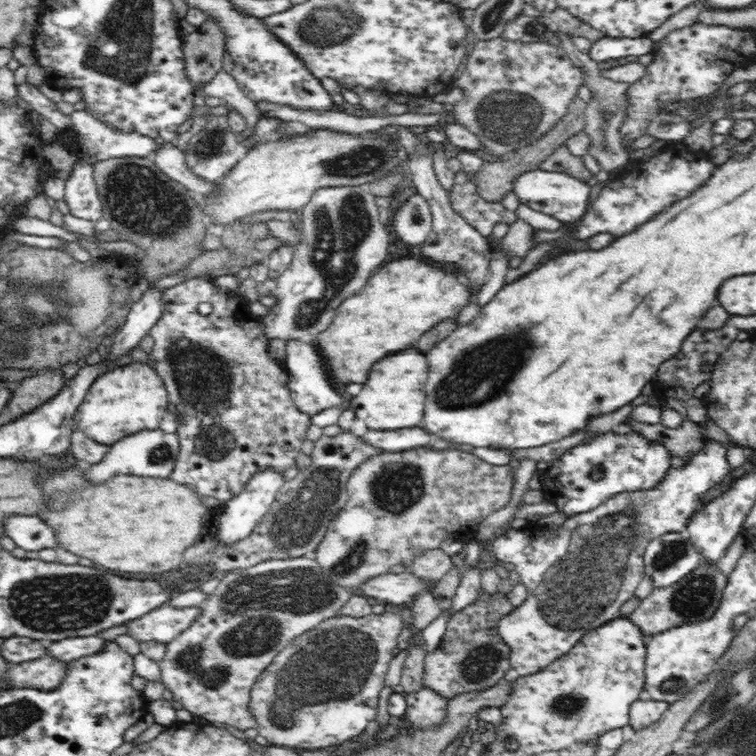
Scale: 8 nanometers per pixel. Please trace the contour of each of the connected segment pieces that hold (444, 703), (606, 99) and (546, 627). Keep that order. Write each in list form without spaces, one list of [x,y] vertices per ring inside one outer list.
[[[424,686],[420,692],[404,693],[407,708],[405,714],[412,723],[412,728],[421,732],[434,732],[447,720],[448,699],[436,691]]]
[[[559,32],[557,36],[560,40],[560,47],[566,52],[568,59],[582,71],[585,85],[588,86],[591,92],[591,101],[587,104],[583,128],[586,134],[590,136],[590,146],[588,146],[587,152],[596,158],[603,170],[609,173],[615,168],[624,166],[629,159],[628,151],[622,145],[619,128],[622,126],[622,120],[626,118],[628,106],[630,106],[630,101],[628,101],[630,83],[614,82],[602,77],[600,75],[601,68],[598,68],[597,62],[594,62],[589,54],[582,53],[576,49],[570,35]]]
[[[708,440],[706,443],[706,446],[704,446],[704,448],[702,448],[702,450],[700,450],[700,452],[698,452],[683,467],[671,468],[670,472],[666,473],[664,478],[650,490],[628,491],[615,494],[604,502],[603,505],[598,506],[598,508],[595,508],[594,510],[569,516],[557,531],[550,531],[529,522],[525,528],[520,530],[510,528],[502,534],[502,536],[492,540],[492,550],[495,558],[502,563],[510,562],[510,564],[514,564],[515,571],[519,574],[519,582],[525,586],[528,592],[525,601],[520,606],[514,608],[514,610],[506,616],[500,615],[497,625],[497,633],[501,636],[501,640],[504,641],[511,650],[509,658],[510,670],[508,670],[508,673],[504,674],[503,681],[514,682],[517,678],[530,677],[532,674],[540,673],[542,670],[547,669],[548,666],[551,666],[552,662],[557,661],[560,657],[563,657],[564,654],[568,654],[570,649],[586,633],[598,629],[599,626],[606,625],[608,622],[611,622],[614,618],[619,616],[620,607],[634,596],[634,590],[638,584],[640,584],[642,578],[644,578],[643,558],[644,549],[647,547],[647,544],[651,539],[658,538],[663,534],[679,533],[680,531],[686,530],[686,526],[690,524],[692,516],[694,516],[695,513],[702,512],[704,506],[704,498],[702,498],[702,496],[704,496],[712,486],[715,484],[717,485],[728,474],[728,472],[730,472],[730,470],[734,469],[730,468],[727,460],[728,447],[733,446],[733,443],[724,445],[713,440]]]

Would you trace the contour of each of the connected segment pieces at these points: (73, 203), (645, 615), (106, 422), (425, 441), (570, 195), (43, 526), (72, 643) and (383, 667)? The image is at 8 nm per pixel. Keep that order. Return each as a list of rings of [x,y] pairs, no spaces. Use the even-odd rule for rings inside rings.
[[[78,160],[66,179],[64,201],[68,204],[70,214],[96,222],[103,218],[103,201],[93,179],[93,166]]]
[[[701,559],[700,566],[676,584],[652,590],[639,602],[638,608],[630,614],[629,619],[638,626],[643,636],[654,636],[686,622],[702,622],[703,619],[712,618],[716,614],[726,584],[727,576],[718,569],[716,563]]]
[[[133,361],[129,365],[114,367],[92,384],[74,422],[78,428],[96,442],[114,444],[128,434],[140,430],[156,430],[168,410],[168,392],[162,378],[147,363]]]
[[[420,427],[392,432],[377,432],[376,430],[368,429],[368,432],[361,437],[367,444],[372,444],[378,450],[389,452],[429,447],[435,440],[434,436],[431,436],[430,433]]]
[[[540,168],[534,169],[520,176],[516,176],[513,192],[518,197],[520,204],[553,216],[563,223],[579,221],[588,208],[591,187],[586,181],[560,171],[545,171]]]
[[[28,516],[28,518],[12,518],[8,522],[8,536],[24,550],[38,552],[44,548],[56,548],[56,534],[54,530],[40,518]]]
[[[98,635],[68,638],[52,642],[54,644],[50,646],[52,648],[50,655],[54,658],[60,658],[66,664],[76,660],[80,661],[80,658],[92,657],[95,654],[102,653],[109,644],[108,641]]]
[[[384,611],[362,618],[338,614],[296,637],[274,657],[252,686],[250,705],[251,713],[258,723],[258,734],[264,736],[269,744],[299,751],[328,749],[346,740],[361,738],[368,723],[376,718],[379,692],[385,686],[384,676],[394,658],[391,650],[396,648],[402,629],[404,618],[398,612]]]

